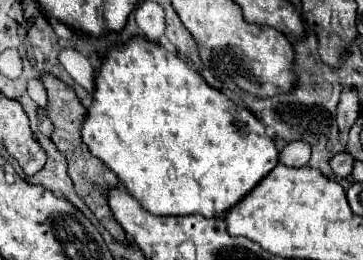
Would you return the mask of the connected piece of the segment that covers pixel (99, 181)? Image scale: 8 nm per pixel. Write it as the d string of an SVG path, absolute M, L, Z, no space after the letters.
M47 74L47 76L43 76L43 84L45 84L45 90L47 90L47 96L49 96L49 106L45 110L41 110L41 116L49 116L51 122L53 122L53 126L55 126L55 132L53 132L53 138L51 140L67 156L69 176L73 178L73 184L75 184L77 194L93 210L93 214L97 216L97 220L111 232L111 236L115 236L121 244L129 244L127 234L121 230L121 224L115 220L115 216L113 216L113 212L109 208L109 202L107 202L107 190L113 188L113 186L115 188L121 186L121 182L119 182L119 178L99 158L95 158L89 152L87 144L81 140L81 124L83 124L83 120L87 116L87 108L81 104L81 100L73 92L73 88L67 86L65 82L61 82L59 78Z

